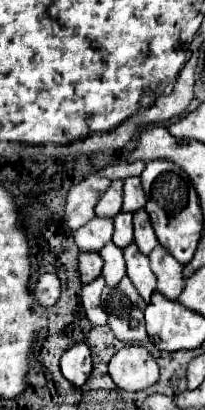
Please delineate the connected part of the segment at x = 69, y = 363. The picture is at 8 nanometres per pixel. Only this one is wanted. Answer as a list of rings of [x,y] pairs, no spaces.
[[[84,343],[72,345],[60,359],[60,369],[62,375],[74,385],[80,387],[88,381],[92,373],[92,359],[90,359],[90,349]]]

